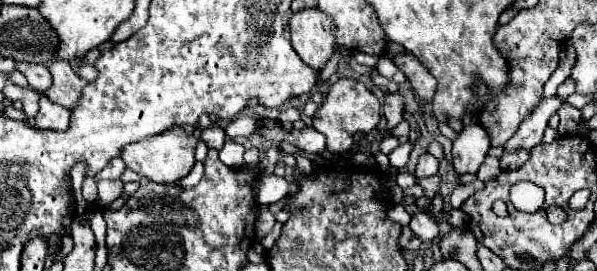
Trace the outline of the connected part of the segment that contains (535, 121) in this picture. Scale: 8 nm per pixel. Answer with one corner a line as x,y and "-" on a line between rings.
558,95
554,97
546,97
538,103
538,107
534,107
532,115
526,117
526,121
520,125
520,129
516,131
516,135
504,143
504,151
512,153
518,149
532,149
542,141
544,129
548,127
548,119
560,109
562,99

